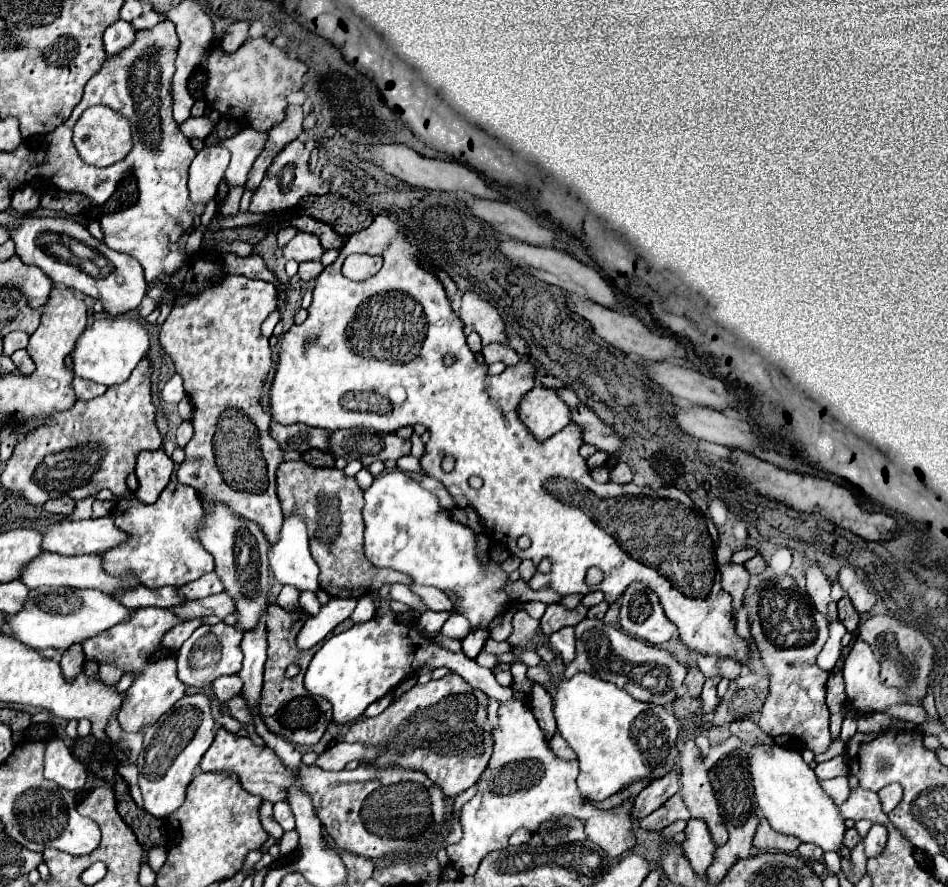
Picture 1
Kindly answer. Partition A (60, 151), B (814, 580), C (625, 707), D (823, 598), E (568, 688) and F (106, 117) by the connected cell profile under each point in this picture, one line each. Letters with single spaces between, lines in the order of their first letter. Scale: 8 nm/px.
A
B D
C E
F

